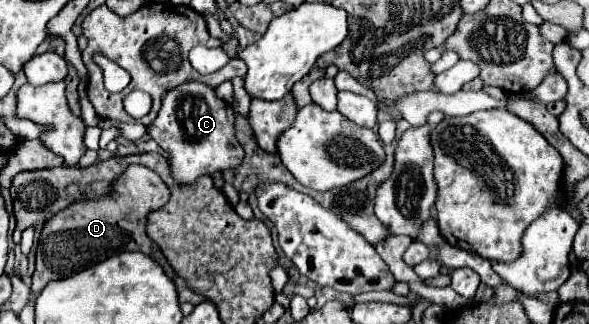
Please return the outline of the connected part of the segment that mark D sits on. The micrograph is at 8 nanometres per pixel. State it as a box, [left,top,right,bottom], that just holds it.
[31,166,207,304]

